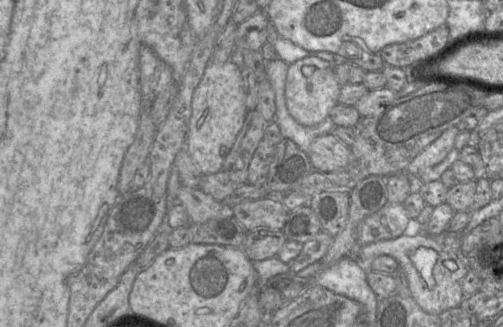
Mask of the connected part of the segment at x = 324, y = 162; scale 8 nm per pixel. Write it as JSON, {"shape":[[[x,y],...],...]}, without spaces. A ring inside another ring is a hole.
{"shape":[[[328,133],[314,138],[307,155],[314,170],[334,172],[348,165],[351,154],[350,147]]]}

